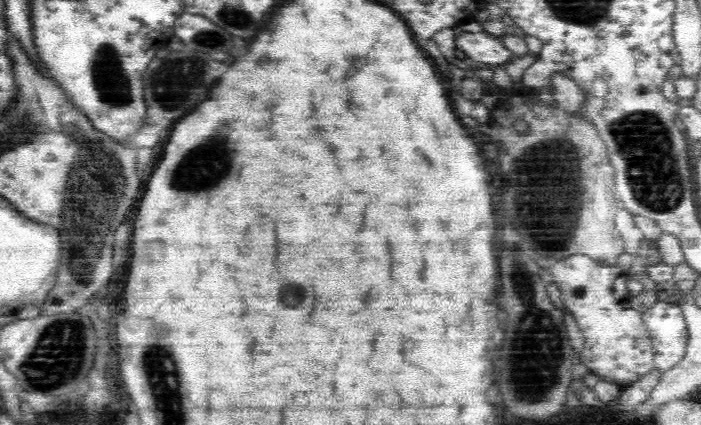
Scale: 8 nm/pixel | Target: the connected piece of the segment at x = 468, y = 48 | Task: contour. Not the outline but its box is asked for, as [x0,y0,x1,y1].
[455,32,515,67]

